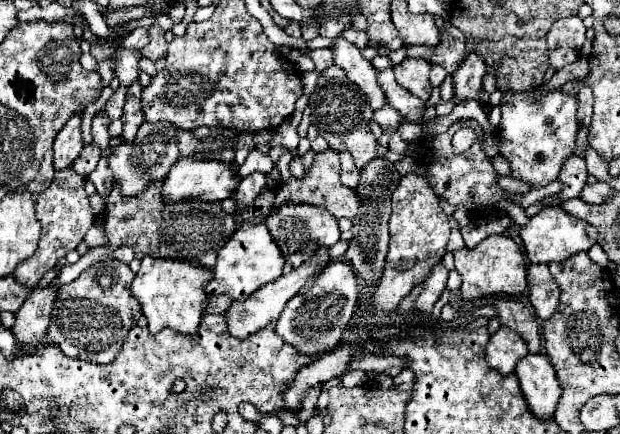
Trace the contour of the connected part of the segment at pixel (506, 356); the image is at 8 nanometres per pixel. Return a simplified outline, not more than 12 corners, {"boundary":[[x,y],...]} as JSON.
{"boundary":[[501,326],[487,344],[489,364],[515,372],[527,356],[519,334]]}

